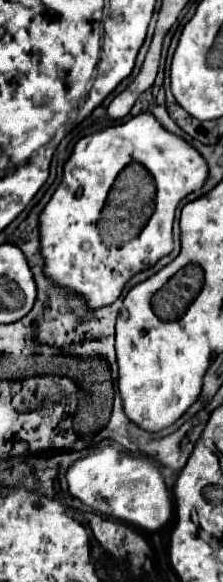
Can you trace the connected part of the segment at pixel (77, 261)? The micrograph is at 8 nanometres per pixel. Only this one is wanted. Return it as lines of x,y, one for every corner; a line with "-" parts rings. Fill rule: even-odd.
139,114
127,122
85,136
75,144
73,154
63,170
65,176
39,218
41,254
45,258
47,270
45,274
53,282
67,288
77,282
77,274
81,274
81,250
85,250
85,242
93,238
93,230
97,230
97,218
111,184
114,184
119,172
131,164
131,160
139,162
143,168
147,168
149,174
153,174
157,188
155,212
135,240
139,270
155,264
159,258
167,256
173,250
171,228
175,208
193,188
199,190
203,186
207,178
207,162
183,138
167,132
153,114

